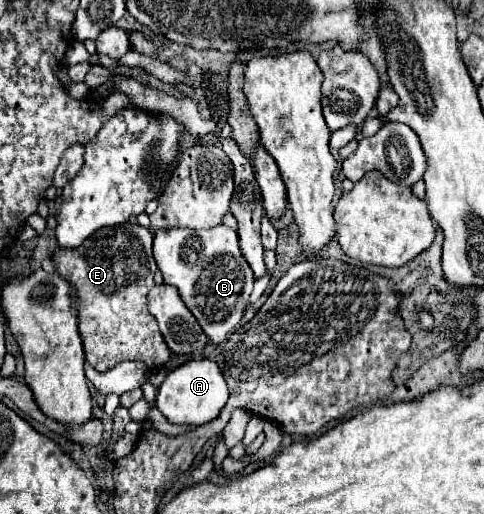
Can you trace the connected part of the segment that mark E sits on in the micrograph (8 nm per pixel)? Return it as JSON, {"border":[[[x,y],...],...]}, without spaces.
{"border":[[[126,222],[126,224],[118,224],[118,226],[110,226],[110,228],[102,228],[102,230],[94,232],[94,236],[88,236],[88,238],[82,242],[82,246],[78,246],[78,248],[60,248],[58,252],[52,254],[52,260],[54,260],[54,264],[56,264],[58,274],[60,274],[64,280],[68,280],[68,282],[76,288],[76,298],[80,300],[80,306],[78,306],[78,332],[80,332],[82,346],[84,346],[84,352],[86,352],[86,360],[88,360],[90,366],[92,366],[94,370],[98,370],[98,372],[108,372],[114,364],[124,362],[124,360],[144,360],[146,366],[148,366],[150,370],[154,370],[154,368],[160,368],[162,364],[166,364],[168,358],[170,358],[170,350],[168,350],[168,346],[166,346],[166,342],[164,342],[164,338],[162,338],[162,334],[160,334],[160,330],[158,330],[158,324],[156,324],[154,316],[150,316],[150,312],[146,310],[146,294],[148,294],[150,288],[154,286],[154,272],[156,272],[156,262],[154,262],[154,258],[152,258],[152,236],[154,236],[154,234],[152,234],[148,228],[144,228],[144,226],[140,226],[140,224]]]}

